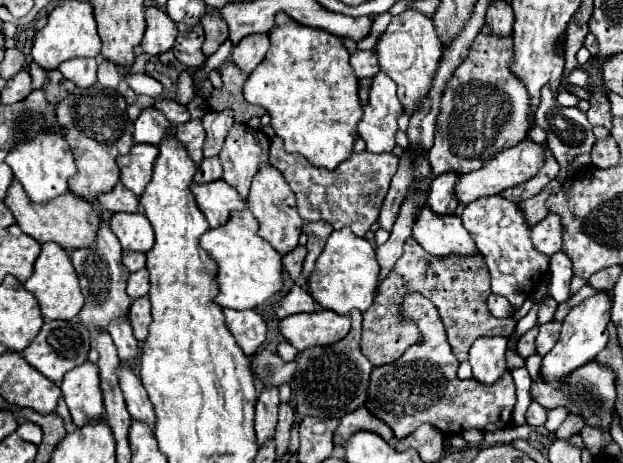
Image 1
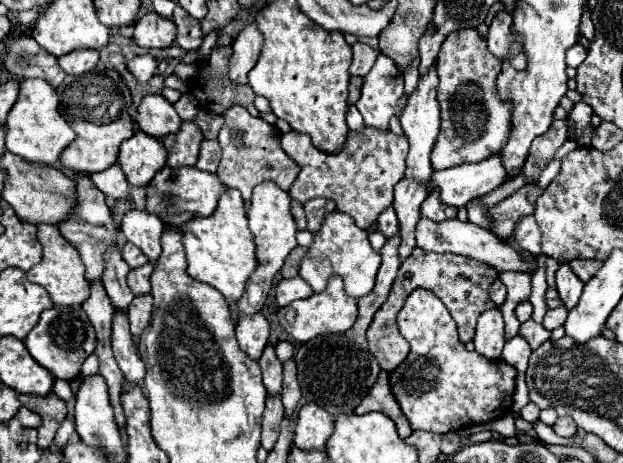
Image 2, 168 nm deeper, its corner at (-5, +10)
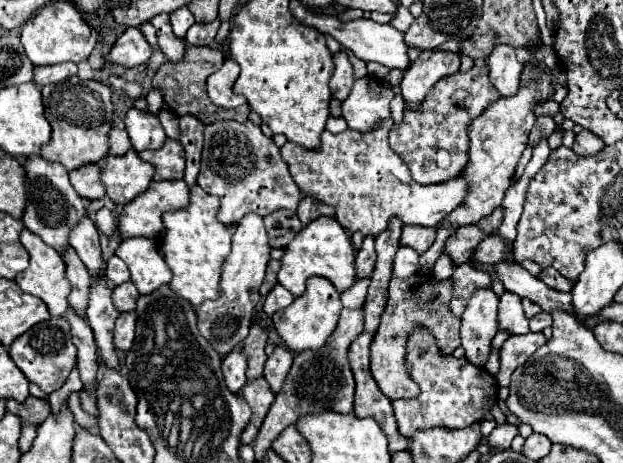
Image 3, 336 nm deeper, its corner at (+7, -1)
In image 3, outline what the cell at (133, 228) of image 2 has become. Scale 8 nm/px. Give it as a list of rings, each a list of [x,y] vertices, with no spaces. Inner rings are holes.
[[[144,236],[126,238],[118,246],[116,256],[128,264],[132,282],[136,284],[140,294],[148,294],[170,282],[168,266],[164,264],[160,248],[154,240],[148,240]]]

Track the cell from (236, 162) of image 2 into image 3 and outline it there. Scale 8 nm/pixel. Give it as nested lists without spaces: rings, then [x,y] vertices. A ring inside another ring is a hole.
[[[222,120],[204,128],[202,170],[198,186],[220,198],[218,220],[222,224],[236,224],[244,214],[256,212],[266,216],[278,208],[296,210],[302,194],[288,172],[288,164],[282,160],[278,146],[262,134],[252,122],[238,124],[234,120]]]

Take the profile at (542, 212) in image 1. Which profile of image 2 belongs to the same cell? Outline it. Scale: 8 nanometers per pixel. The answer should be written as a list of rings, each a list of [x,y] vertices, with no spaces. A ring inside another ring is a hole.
[[[524,185],[514,195],[502,199],[500,203],[496,203],[488,211],[488,217],[492,217],[492,231],[500,239],[506,239],[512,233],[512,229],[514,229],[514,225],[516,225],[516,221],[520,217],[526,217],[526,215],[534,213],[536,197],[540,193],[542,193],[540,187],[536,187],[536,185]]]

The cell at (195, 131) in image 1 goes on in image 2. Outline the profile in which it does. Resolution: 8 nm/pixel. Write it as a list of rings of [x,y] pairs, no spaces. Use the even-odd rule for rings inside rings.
[[[184,121],[176,135],[166,135],[162,139],[162,145],[168,151],[168,165],[170,167],[196,165],[200,143],[202,143],[200,129],[196,129],[192,121]]]

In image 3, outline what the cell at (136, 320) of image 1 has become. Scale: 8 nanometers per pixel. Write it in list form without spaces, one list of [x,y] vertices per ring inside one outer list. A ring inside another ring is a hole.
[[[124,312],[118,316],[116,320],[116,328],[114,328],[114,346],[118,350],[128,350],[132,346],[134,340],[134,322],[136,322],[136,314],[134,312]]]

